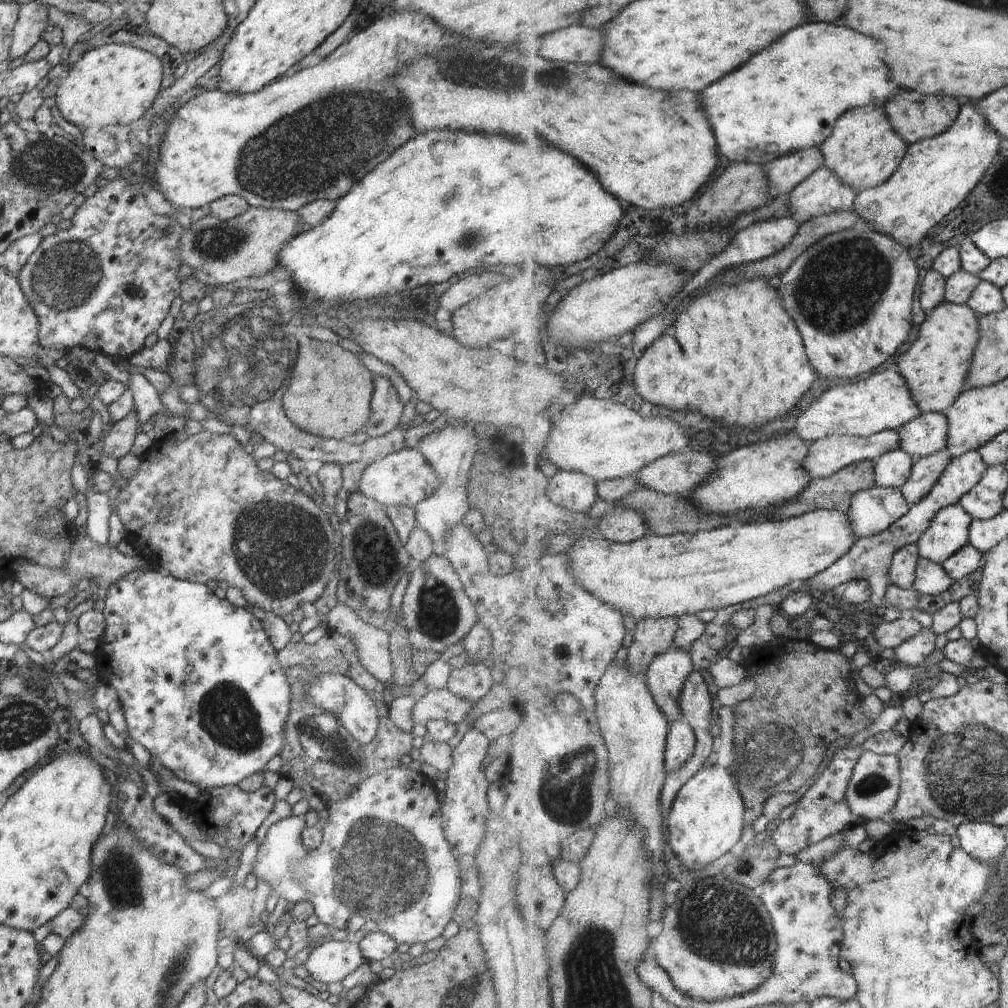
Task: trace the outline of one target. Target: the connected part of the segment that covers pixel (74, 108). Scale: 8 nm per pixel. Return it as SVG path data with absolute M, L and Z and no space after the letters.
M110 43L86 51L69 70L69 76L60 82L54 100L64 120L84 130L90 127L104 128L108 125L135 126L137 120L145 114L161 91L163 79L162 61L151 52L131 45Z

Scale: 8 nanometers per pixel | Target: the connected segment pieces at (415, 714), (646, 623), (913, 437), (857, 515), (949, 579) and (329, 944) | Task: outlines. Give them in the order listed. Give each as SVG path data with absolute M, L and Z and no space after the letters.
M447 688L437 691L428 691L421 699L415 701L412 709L413 724L424 726L428 721L445 720L458 724L471 712L473 705L467 700L454 696Z
M664 617L658 620L640 620L627 654L626 664L629 668L646 677L651 664L676 646L679 619Z
M923 412L899 431L902 448L915 457L917 463L925 456L948 448L951 423L945 413Z
M874 487L855 495L851 517L859 537L879 535L911 511L912 504L902 489Z
M920 557L915 589L925 595L941 595L954 586L955 578L946 570L944 565Z
M332 939L314 946L307 960L301 963L312 978L328 985L358 970L364 961L356 943Z

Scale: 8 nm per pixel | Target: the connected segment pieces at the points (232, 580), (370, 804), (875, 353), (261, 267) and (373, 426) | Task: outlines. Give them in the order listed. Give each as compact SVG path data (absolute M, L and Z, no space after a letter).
M176 431L165 439L154 440L149 449L140 457L141 465L135 477L128 481L126 488L120 490L117 498L112 500L111 506L118 510L121 522L124 525L126 539L132 545L139 548L139 551L147 563L155 563L170 572L173 577L192 583L206 585L208 580L220 582L226 580L229 586L236 586L242 591L244 600L248 607L258 607L265 611L273 612L279 617L286 614L293 614L303 604L314 604L334 570L334 556L336 556L336 534L332 525L328 522L326 514L314 504L314 501L300 489L292 487L287 480L276 478L271 471L260 469L256 458L244 451L244 447L234 438L232 433L219 434L210 431L201 431L195 435L188 435L184 431Z
M408 766L386 769L366 778L359 787L356 787L349 794L347 799L328 806L330 817L324 828L320 829L323 839L322 844L317 849L308 850L302 844L301 832L306 827L304 815L291 815L274 823L271 822L271 827L268 829L264 841L259 844L251 873L258 883L268 883L272 887L274 895L284 898L288 902L288 908L298 904L298 902L304 902L304 900L310 902L314 906L315 915L319 922L330 928L354 932L366 930L368 933L384 933L396 941L398 945L425 944L428 940L434 940L442 934L446 924L453 920L454 911L461 899L462 881L459 875L459 864L453 857L443 833L441 804L437 800L438 790L433 782L433 779L421 771L412 770Z
M860 221L857 226L828 235L811 246L783 276L780 294L798 320L804 340L808 340L808 356L812 356L812 364L816 364L820 376L848 380L862 377L878 370L910 340L920 267L911 250L894 237Z
M248 207L248 210L240 216L220 220L214 215L208 215L199 221L192 223L190 229L183 229L179 251L183 264L194 270L194 278L202 283L202 287L208 284L231 284L240 278L251 278L252 276L264 276L276 268L280 268L279 252L281 248L293 238L299 235L298 224L302 223L301 216L296 211L283 211L282 209Z
M375 375L371 415L363 426L368 438L381 437L398 427L403 404L396 387L387 376Z

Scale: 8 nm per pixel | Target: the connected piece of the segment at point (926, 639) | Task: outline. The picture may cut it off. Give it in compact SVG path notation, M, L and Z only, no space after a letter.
M925 628L916 638L907 640L896 649L896 660L912 667L920 666L938 648L936 642L938 642L937 632L933 628Z

